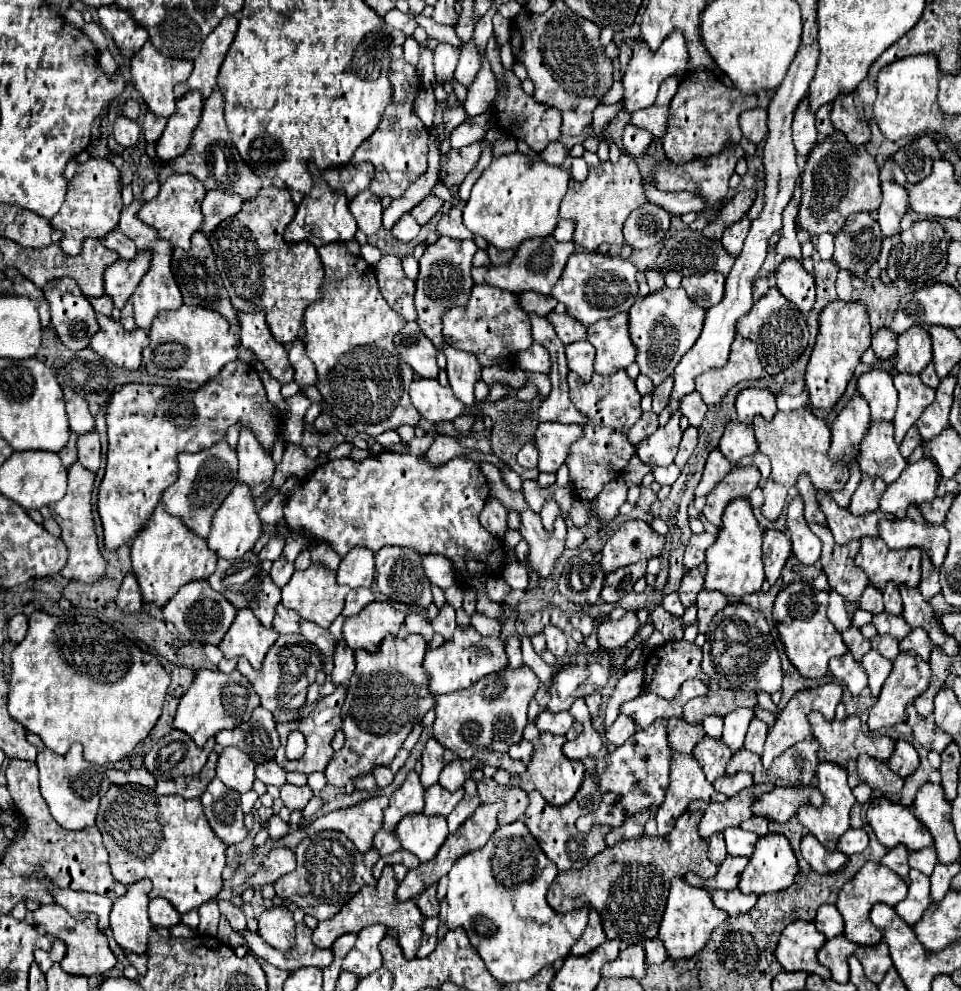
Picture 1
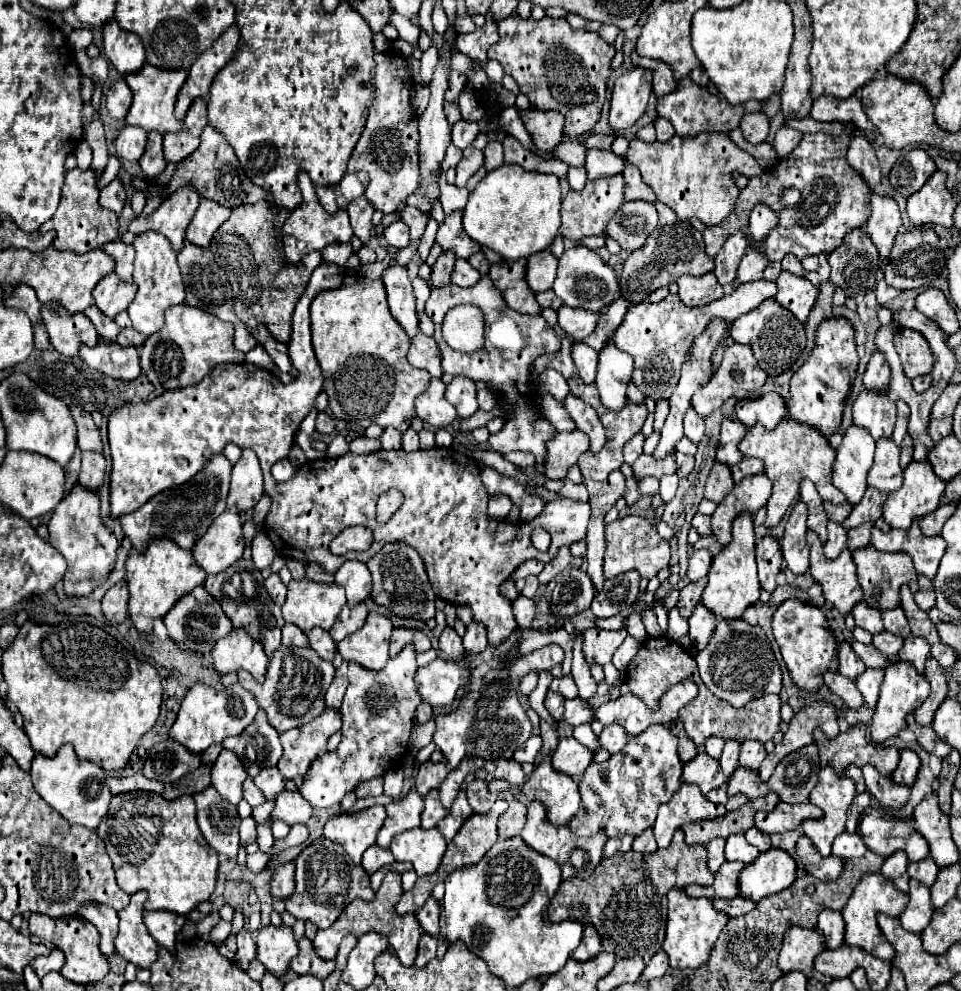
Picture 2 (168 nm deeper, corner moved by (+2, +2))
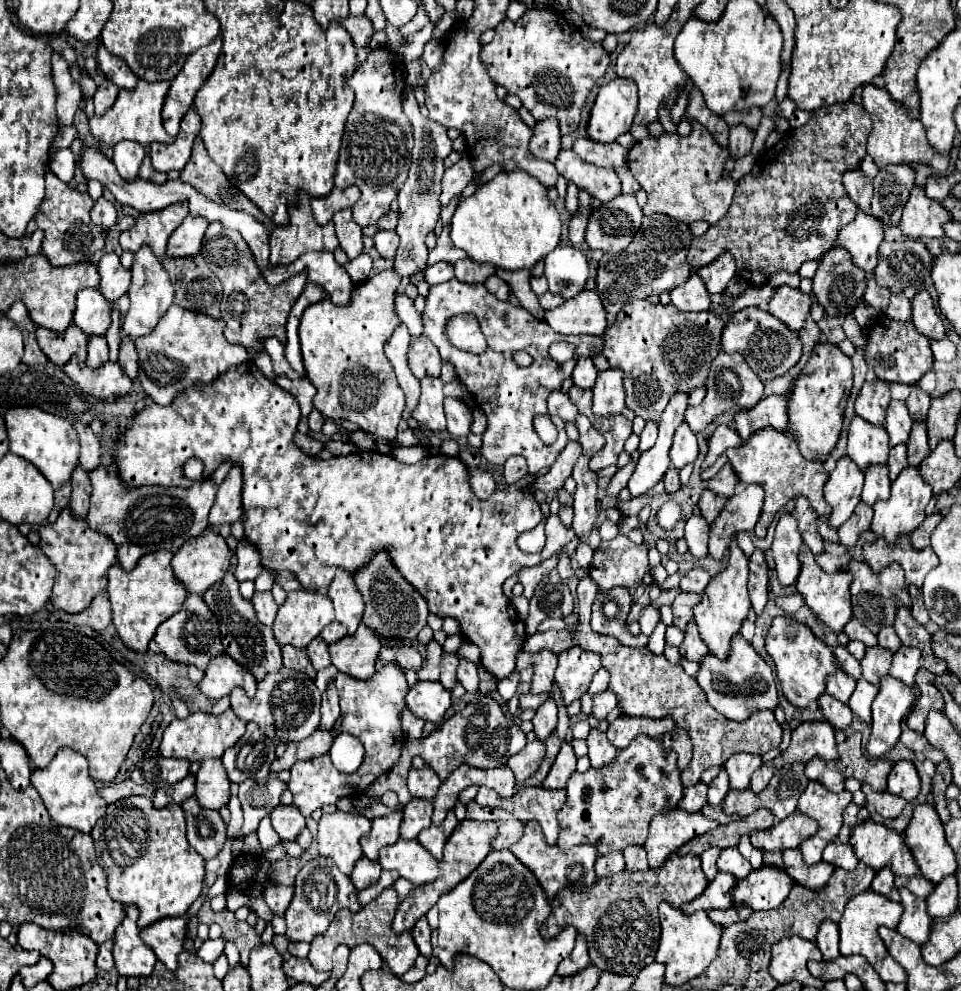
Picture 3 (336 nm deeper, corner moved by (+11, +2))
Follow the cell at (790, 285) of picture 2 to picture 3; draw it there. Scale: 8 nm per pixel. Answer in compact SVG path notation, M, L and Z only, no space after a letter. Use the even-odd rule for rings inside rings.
M782 285L774 289L768 311L782 323L786 323L792 331L800 331L800 327L806 321L806 315L810 313L810 305L812 305L810 295L802 293L800 289Z

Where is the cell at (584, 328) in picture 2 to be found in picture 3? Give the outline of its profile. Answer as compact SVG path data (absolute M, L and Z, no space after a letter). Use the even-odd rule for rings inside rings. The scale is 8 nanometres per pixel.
M584 291L578 299L546 311L544 321L554 331L566 335L602 335L608 327L606 311L596 291Z

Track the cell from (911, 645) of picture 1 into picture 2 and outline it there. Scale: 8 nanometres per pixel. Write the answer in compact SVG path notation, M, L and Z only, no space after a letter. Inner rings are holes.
M909 635L905 639L903 649L899 651L899 659L913 663L919 673L923 673L927 657L929 657L929 643L923 637L915 637L915 635Z

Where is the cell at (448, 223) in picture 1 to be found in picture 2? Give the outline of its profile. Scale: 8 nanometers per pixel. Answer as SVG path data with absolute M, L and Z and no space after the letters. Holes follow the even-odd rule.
M455 211L445 219L445 223L437 231L437 243L443 251L451 251L461 259L467 259L481 249L479 243L469 239L469 235L463 231L461 211Z

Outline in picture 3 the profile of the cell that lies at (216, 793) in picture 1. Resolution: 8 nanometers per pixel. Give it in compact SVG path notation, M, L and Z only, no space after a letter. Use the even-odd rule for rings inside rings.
M192 795L182 803L188 823L188 843L204 857L216 857L226 843L226 823L216 809L206 809Z

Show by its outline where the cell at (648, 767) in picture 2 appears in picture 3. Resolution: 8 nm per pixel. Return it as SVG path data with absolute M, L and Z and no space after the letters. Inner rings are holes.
M638 735L628 747L620 749L618 755L614 757L612 763L604 767L590 767L586 773L574 771L574 775L568 779L566 785L568 799L564 807L558 811L558 821L560 821L560 837L558 845L562 849L568 849L572 845L580 843L592 843L600 855L608 851L622 851L626 845L642 845L648 835L648 825L654 815L668 807L676 807L678 799L682 797L682 783L680 783L680 771L676 767L676 755L672 749L666 749L662 741L648 737L648 735Z

